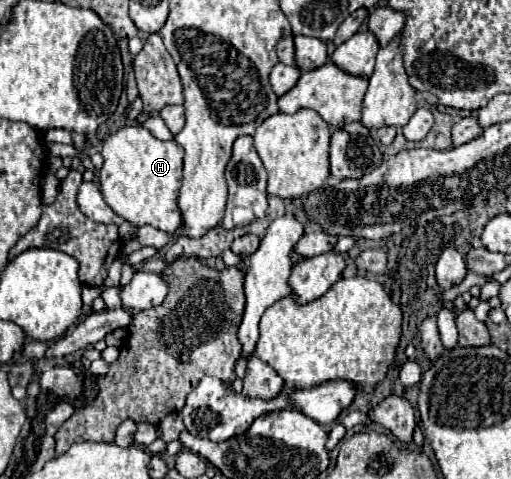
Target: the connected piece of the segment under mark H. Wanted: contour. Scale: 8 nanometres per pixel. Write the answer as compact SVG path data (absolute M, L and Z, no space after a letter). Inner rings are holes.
M125 126L105 138L101 154L105 160L103 168L99 170L101 194L115 214L135 226L149 224L167 234L173 234L183 226L177 206L183 154L175 140L163 142L143 126Z

